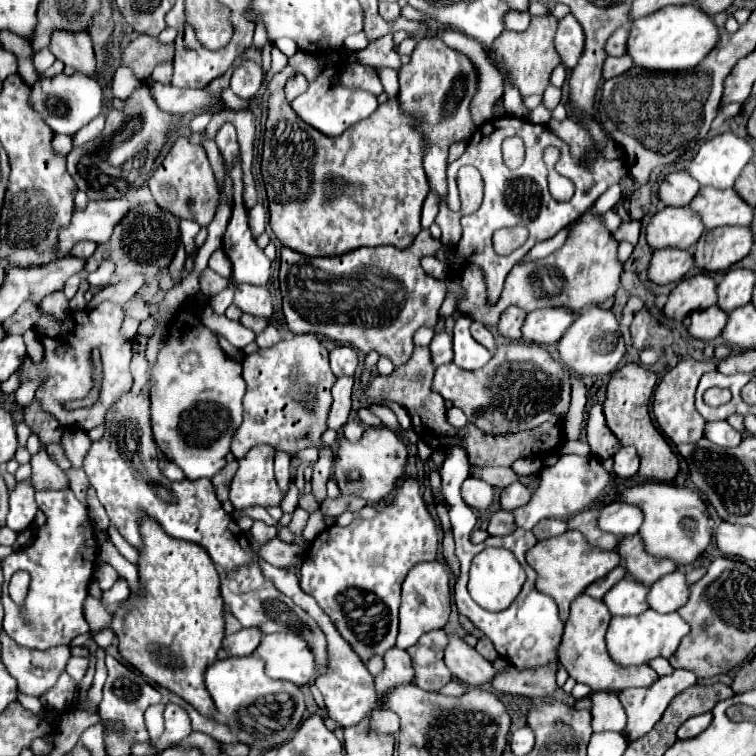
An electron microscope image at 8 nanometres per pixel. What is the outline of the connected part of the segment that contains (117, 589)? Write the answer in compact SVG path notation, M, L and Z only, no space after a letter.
M120 578L110 590L106 590L106 592L102 592L102 596L100 596L100 602L106 606L106 608L114 608L116 604L120 604L120 602L124 602L126 598L128 598L128 594L130 594L130 590L128 590L128 584L126 584L126 580L124 578Z

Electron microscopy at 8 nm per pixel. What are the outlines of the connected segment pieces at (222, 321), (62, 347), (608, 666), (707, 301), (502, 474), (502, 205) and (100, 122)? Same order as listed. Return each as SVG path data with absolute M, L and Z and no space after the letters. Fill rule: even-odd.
M204 306L200 316L202 316L202 322L204 322L210 330L222 334L226 340L230 340L230 342L232 342L234 346L238 346L238 348L244 348L246 344L254 342L254 338L256 338L256 334L254 334L252 330L248 330L246 326L242 326L240 322L228 320L226 316L216 316L216 312L212 310L212 306Z
M26 300L10 320L4 322L4 330L8 334L24 334L28 330L38 332L38 338L44 346L44 358L46 358L46 372L48 374L48 388L54 392L54 408L48 412L54 416L64 428L66 426L78 426L82 430L92 430L104 422L106 410L120 398L122 392L132 388L132 374L130 374L130 360L132 360L132 340L126 340L120 334L120 324L124 320L124 310L118 304L102 302L94 310L78 310L70 312L64 320L58 320L54 314L46 314L34 304L32 300ZM90 348L98 348L102 356L102 386L100 386L100 398L96 404L88 408L76 408L66 410L62 408L64 402L74 398L84 398L88 390L92 388L92 364L90 364Z
M586 594L578 596L578 600L574 600L574 604L570 608L570 616L566 620L562 644L560 644L560 650L558 650L560 664L568 670L568 674L576 682L588 684L594 692L596 690L622 692L624 688L634 688L634 686L648 688L650 684L654 684L654 680L658 680L658 674L648 664L622 668L622 666L612 662L612 658L606 650L606 642L604 642L608 622L610 622L610 612L608 612L608 608L602 600L594 600Z
M696 274L678 282L668 294L668 302L662 308L664 316L674 322L682 322L698 308L710 308L716 304L716 282L708 274Z
M472 468L472 476L482 478L490 486L500 486L500 488L506 488L512 482L520 482L522 480L510 468Z
M504 116L504 118L494 118L486 124L482 124L470 138L466 152L452 164L448 164L448 206L450 210L460 210L460 198L458 198L458 188L456 188L456 172L460 166L472 164L474 168L480 170L482 180L484 180L484 202L478 212L470 216L462 216L462 238L456 244L456 260L452 264L452 272L460 274L462 270L470 266L478 266L484 272L484 282L486 282L486 294L488 294L488 304L496 304L502 292L502 284L510 268L530 252L530 248L536 242L552 238L558 230L568 226L572 220L576 220L586 208L592 206L592 202L612 184L618 184L624 174L628 174L626 166L620 160L606 160L600 152L594 156L594 168L586 168L586 164L574 164L574 158L570 156L570 148L566 148L564 140L558 140L546 126L532 124L522 118L514 116ZM510 136L520 136L526 144L526 160L518 170L510 170L504 160L502 160L502 142L504 138ZM550 144L556 144L562 150L562 160L558 162L558 172L574 182L574 196L568 202L556 202L550 192L548 192L548 170L542 160L542 150ZM506 226L524 226L528 228L530 236L524 246L514 250L510 256L498 256L492 248L492 234L498 228Z
M104 112L100 116L96 116L92 120L92 124L86 124L86 128L82 128L78 134L74 134L74 146L82 146L82 144L94 140L102 132L102 128L104 128Z

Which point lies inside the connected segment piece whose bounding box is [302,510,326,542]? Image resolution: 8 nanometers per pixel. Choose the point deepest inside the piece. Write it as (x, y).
(315, 525)

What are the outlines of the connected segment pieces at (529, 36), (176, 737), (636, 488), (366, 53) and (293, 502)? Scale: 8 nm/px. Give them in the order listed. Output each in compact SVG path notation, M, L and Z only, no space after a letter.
M532 16L530 26L524 32L512 32L504 30L498 40L494 42L494 48L490 48L488 56L494 62L500 62L502 68L508 74L508 82L518 88L522 98L532 96L532 94L542 94L546 86L550 84L550 74L552 70L560 64L560 56L554 48L554 34L556 34L556 24L558 20L554 16Z
M168 702L164 706L164 724L166 724L166 732L162 734L160 740L154 742L154 746L158 750L166 750L172 744L178 744L182 738L186 738L192 732L190 718L188 718L186 710L178 704L172 704L172 702Z
M646 482L624 488L616 494L616 500L634 504L644 514L644 524L638 530L646 552L658 558L670 558L678 566L688 566L700 558L700 554L708 548L712 540L712 532L708 530L708 512L706 504L698 492L688 488L678 488L674 484L662 482Z
M388 34L388 36L384 36L384 38L374 40L374 42L368 44L364 50L356 52L356 58L358 58L358 62L368 64L368 66L376 66L376 68L392 66L394 70L398 70L398 68L402 66L402 62L400 62L400 58L396 56L394 47L394 40L392 40L392 36Z
M290 481L290 488L282 500L280 506L283 512L293 514L295 509L298 506L298 496L299 496L300 490L298 487L296 487L295 483Z

